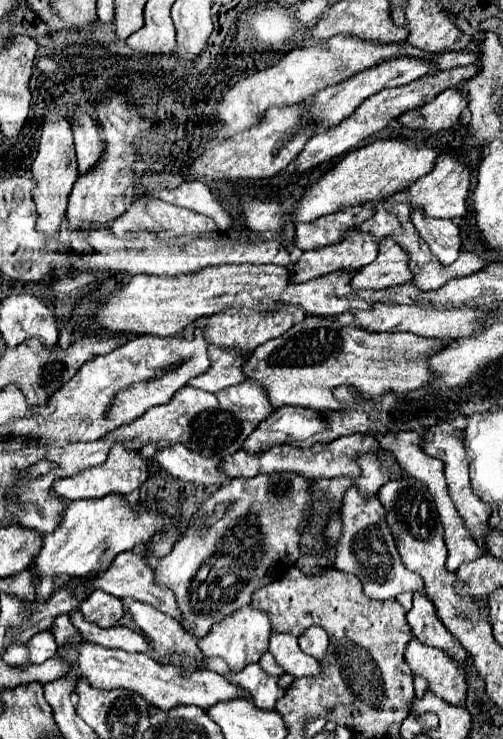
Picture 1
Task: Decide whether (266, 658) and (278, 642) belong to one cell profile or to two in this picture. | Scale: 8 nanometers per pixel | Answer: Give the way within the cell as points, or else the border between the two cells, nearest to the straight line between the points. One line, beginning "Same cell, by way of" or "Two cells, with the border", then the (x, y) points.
Two cells, with the border (268, 650), (269, 653), (271, 653), (271, 655), (275, 657), (277, 663), (279, 663), (279, 665), (281, 665), (281, 667), (285, 669), (286, 673)

